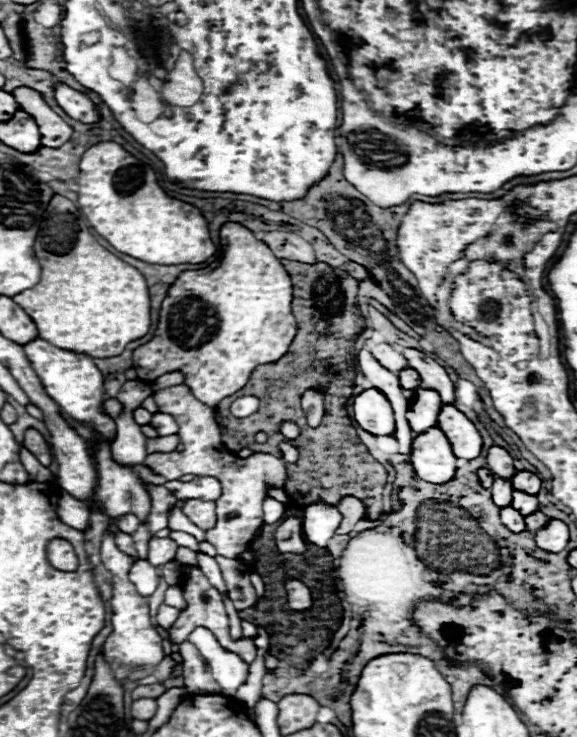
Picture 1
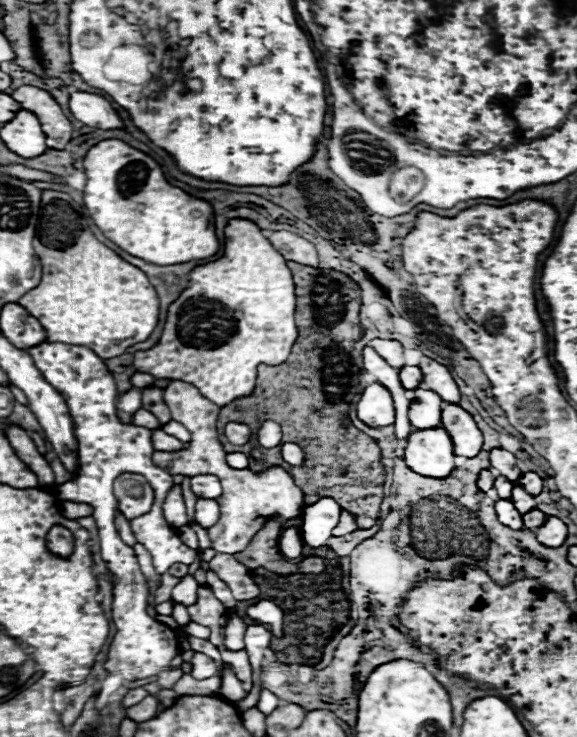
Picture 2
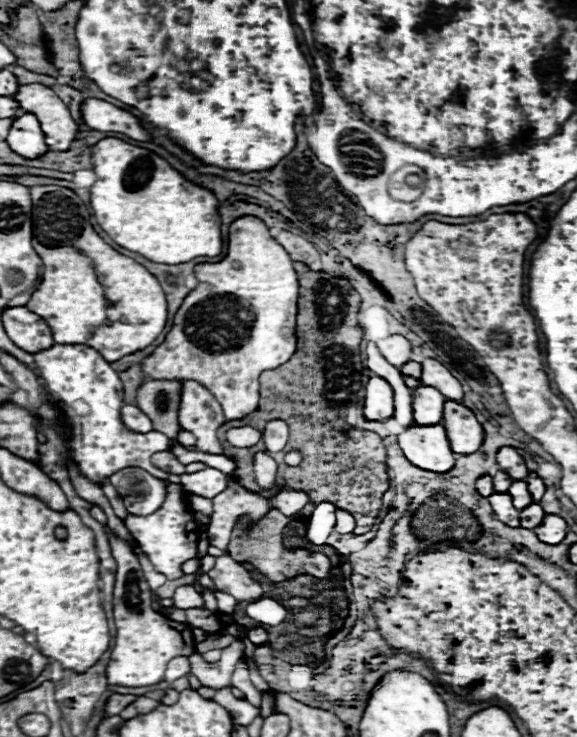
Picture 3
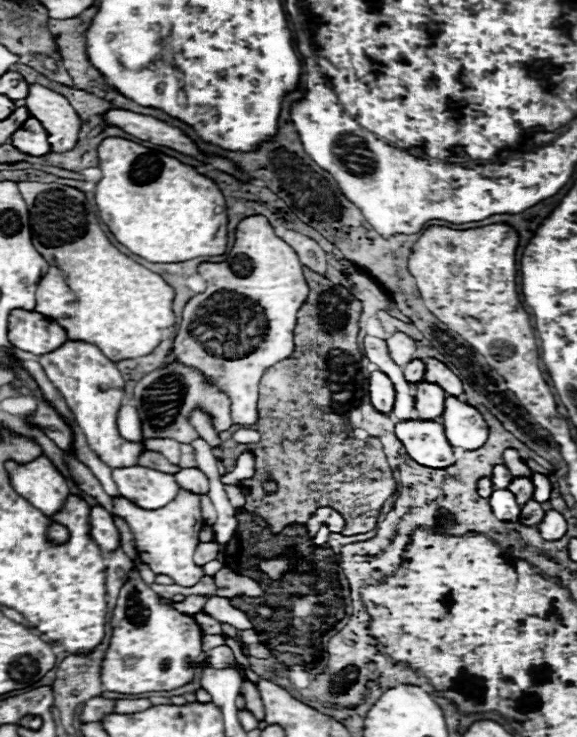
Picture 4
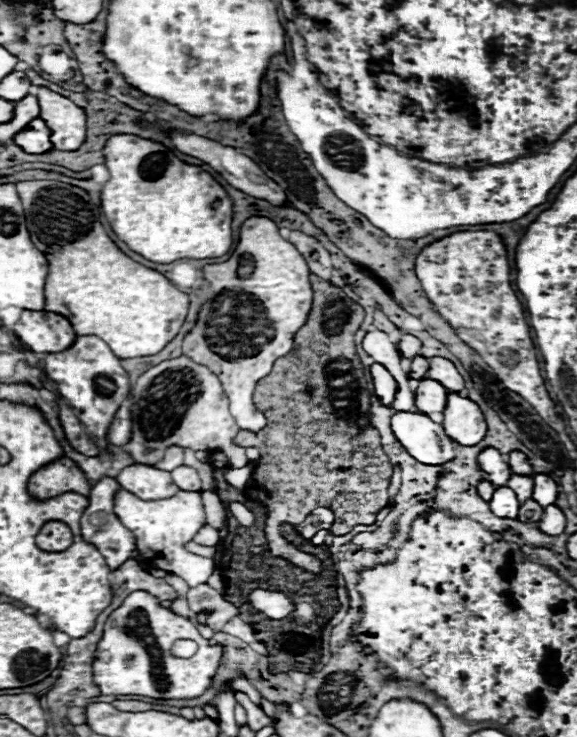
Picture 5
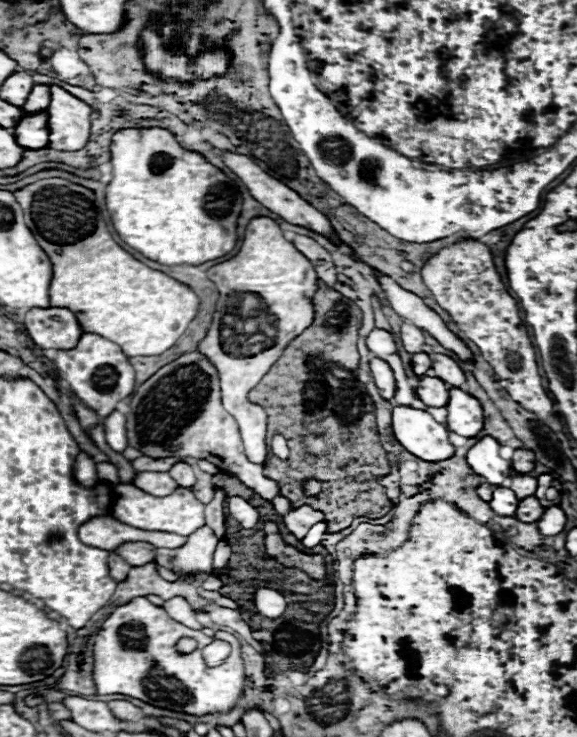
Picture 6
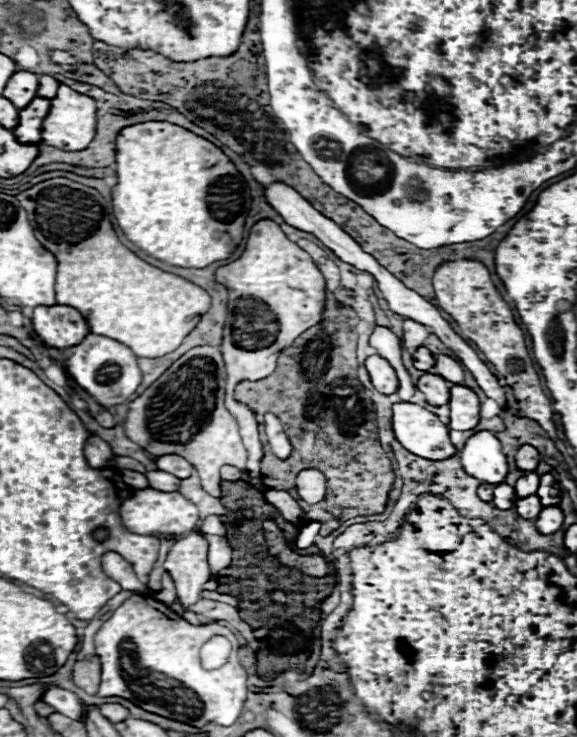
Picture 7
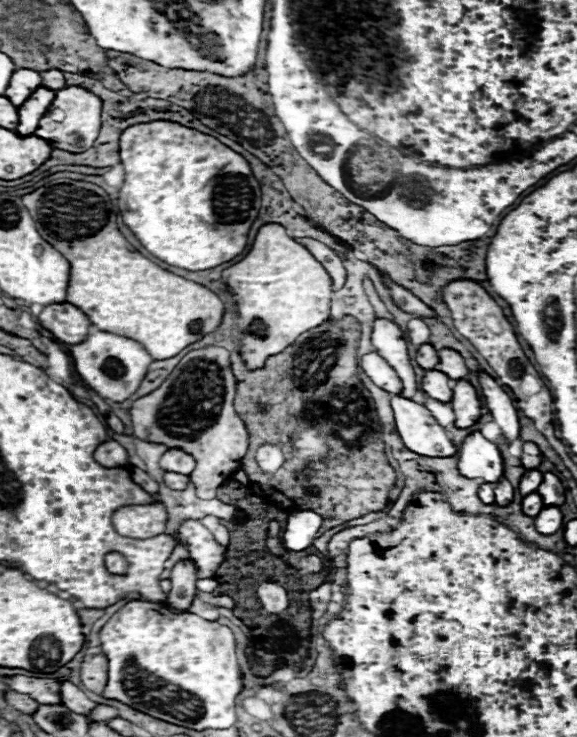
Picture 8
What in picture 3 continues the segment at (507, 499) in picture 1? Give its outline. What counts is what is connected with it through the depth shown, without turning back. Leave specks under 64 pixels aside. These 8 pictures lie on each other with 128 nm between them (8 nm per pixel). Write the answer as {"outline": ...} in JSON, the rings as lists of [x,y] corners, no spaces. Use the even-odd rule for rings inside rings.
{"outline":[[[498,470],[492,480],[494,480],[494,490],[496,490],[496,492],[508,492],[508,488],[510,488],[510,484],[512,484],[510,476],[506,476],[506,472],[502,472],[502,470]]]}

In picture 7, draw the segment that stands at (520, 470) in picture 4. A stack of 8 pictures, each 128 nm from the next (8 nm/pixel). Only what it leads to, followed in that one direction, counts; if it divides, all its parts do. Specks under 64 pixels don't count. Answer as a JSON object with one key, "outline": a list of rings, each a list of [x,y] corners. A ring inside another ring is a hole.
{"outline":[[[524,444],[524,446],[518,448],[518,452],[516,452],[516,466],[518,466],[520,470],[532,472],[532,470],[536,470],[538,462],[540,462],[540,452],[538,452],[534,446]]]}

